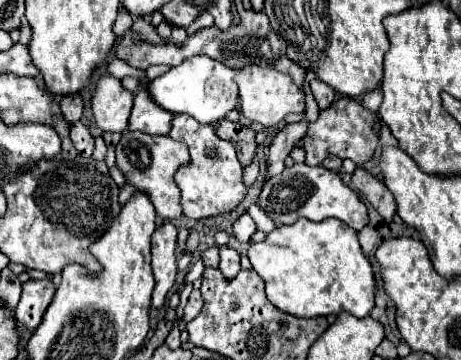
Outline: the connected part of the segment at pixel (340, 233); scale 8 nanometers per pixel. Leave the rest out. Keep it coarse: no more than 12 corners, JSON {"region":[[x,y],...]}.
{"region":[[298,219],[250,245],[290,315],[374,307],[358,233]]}

